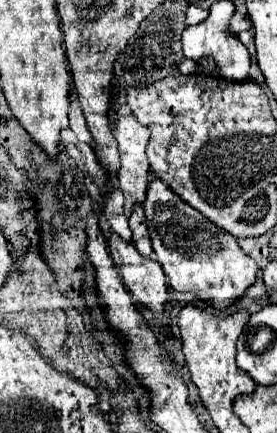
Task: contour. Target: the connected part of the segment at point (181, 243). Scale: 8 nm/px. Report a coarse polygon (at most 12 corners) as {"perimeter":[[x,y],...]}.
{"perimeter":[[159,177],[143,211],[175,291],[223,309],[255,283],[237,239]]}

